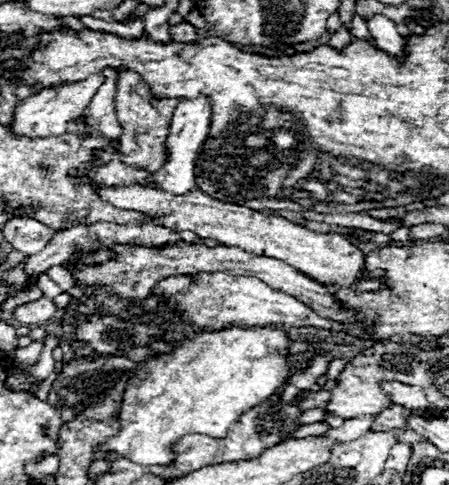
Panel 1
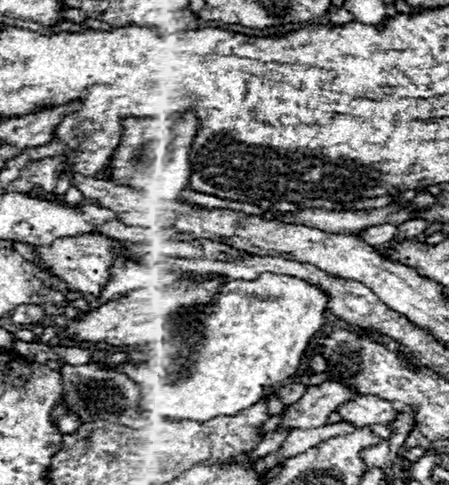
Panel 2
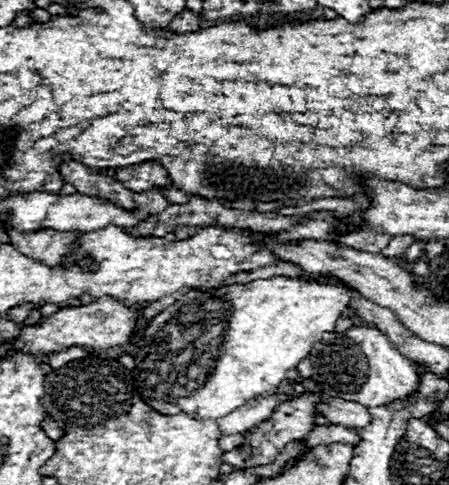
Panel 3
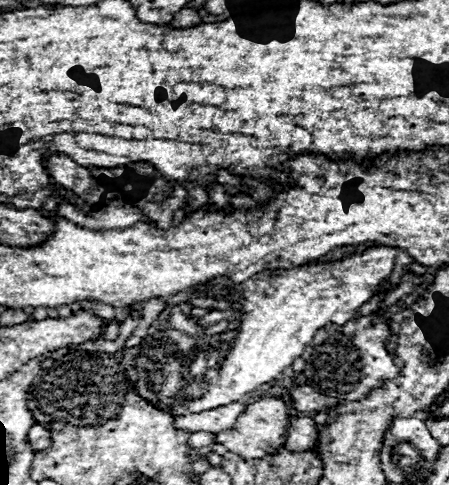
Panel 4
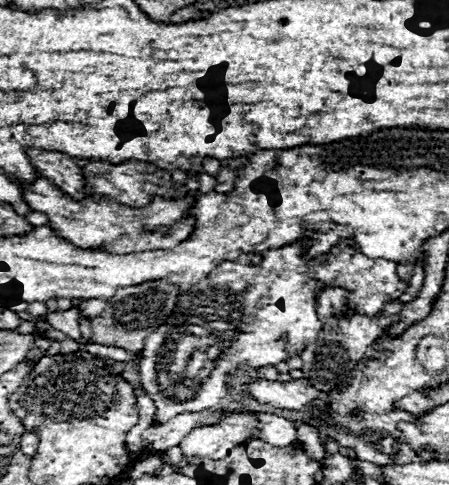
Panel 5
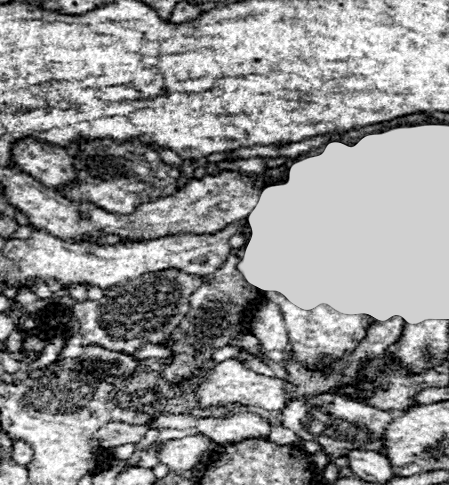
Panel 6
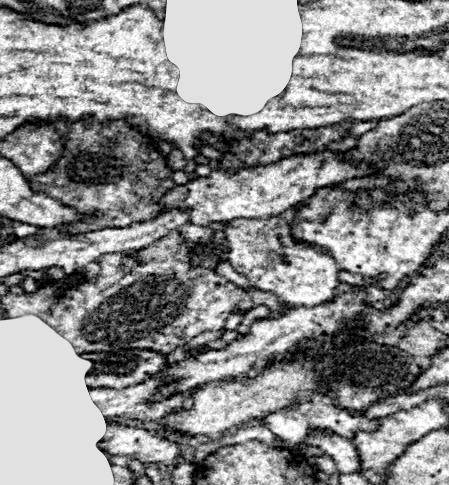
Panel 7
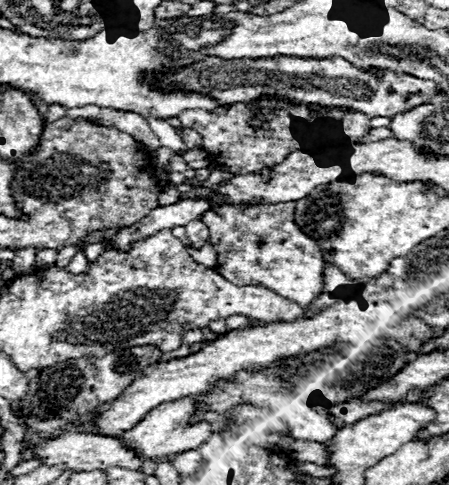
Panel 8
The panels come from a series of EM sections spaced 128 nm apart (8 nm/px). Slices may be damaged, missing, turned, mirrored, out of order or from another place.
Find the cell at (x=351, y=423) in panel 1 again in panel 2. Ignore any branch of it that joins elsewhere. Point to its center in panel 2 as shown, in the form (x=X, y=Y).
(x=298, y=441)

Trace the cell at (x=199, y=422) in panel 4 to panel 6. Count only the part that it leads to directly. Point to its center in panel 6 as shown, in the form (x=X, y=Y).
(x=114, y=435)

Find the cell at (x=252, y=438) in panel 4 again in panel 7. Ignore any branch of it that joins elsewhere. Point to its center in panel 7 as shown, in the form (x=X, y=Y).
(x=142, y=445)

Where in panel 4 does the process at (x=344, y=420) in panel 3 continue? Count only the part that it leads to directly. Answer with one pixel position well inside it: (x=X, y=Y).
(x=304, y=400)

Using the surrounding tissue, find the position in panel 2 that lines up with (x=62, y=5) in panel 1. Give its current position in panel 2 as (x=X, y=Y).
(x=62, y=11)

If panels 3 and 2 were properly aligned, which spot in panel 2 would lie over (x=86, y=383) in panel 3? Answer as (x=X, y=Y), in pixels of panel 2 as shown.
(x=86, y=389)

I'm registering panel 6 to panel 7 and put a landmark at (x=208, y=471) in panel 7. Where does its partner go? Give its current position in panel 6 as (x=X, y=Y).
(x=208, y=471)

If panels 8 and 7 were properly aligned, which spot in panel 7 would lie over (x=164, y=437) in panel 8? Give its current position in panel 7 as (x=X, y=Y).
(x=169, y=433)

